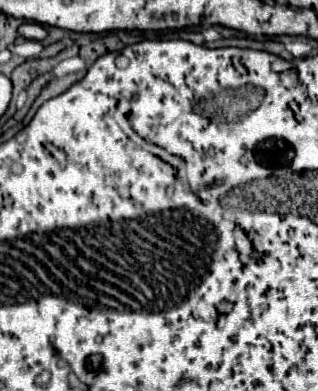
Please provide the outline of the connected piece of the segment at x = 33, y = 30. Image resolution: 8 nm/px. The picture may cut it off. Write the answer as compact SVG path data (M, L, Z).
M25 23L24 26L24 35L22 36L29 41L43 41L47 37L45 27L39 23Z

